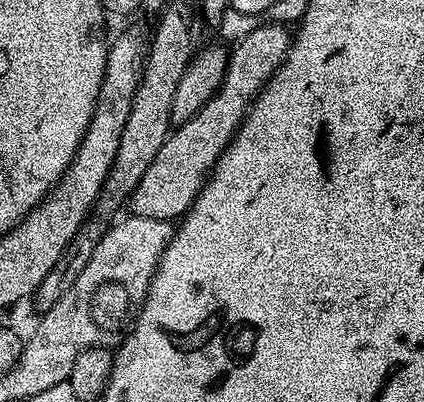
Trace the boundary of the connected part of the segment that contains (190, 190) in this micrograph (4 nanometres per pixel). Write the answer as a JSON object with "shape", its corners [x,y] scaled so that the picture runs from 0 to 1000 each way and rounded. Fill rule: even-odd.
{"shape":[[[620,55],[613,70],[583,80],[564,112],[542,122],[535,142],[535,179],[528,184],[507,239],[474,264],[443,301],[420,311],[370,373],[370,393],[342,423],[333,453],[309,478],[304,527],[333,542],[420,550],[441,535],[472,473],[488,455],[507,408],[545,346],[564,326],[592,251],[639,201],[639,187],[667,162],[667,147],[686,122],[689,82],[670,62]]]}

